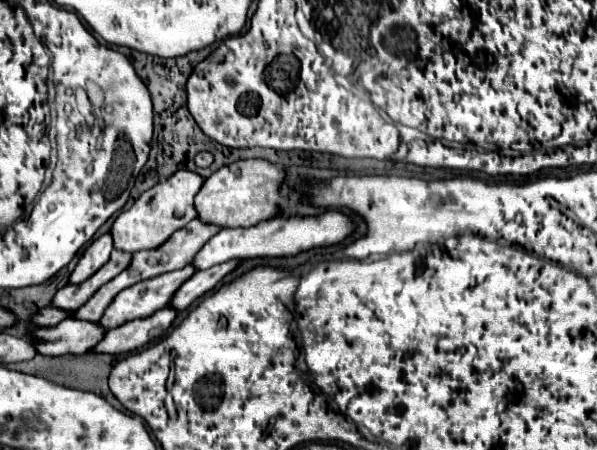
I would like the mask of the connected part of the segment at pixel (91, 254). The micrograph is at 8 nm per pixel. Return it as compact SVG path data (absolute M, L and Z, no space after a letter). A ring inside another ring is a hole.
M110 233L100 235L96 241L92 241L90 247L80 257L74 273L70 275L70 283L82 283L88 277L92 277L110 259L112 249L114 249L114 241Z

